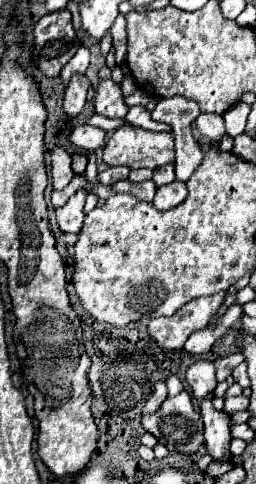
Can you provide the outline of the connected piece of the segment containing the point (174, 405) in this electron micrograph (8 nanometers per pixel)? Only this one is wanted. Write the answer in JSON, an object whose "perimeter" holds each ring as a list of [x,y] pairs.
{"perimeter":[[[181,391],[175,397],[167,397],[157,413],[145,413],[141,425],[169,451],[195,455],[195,451],[203,445],[201,415],[187,391]]]}

